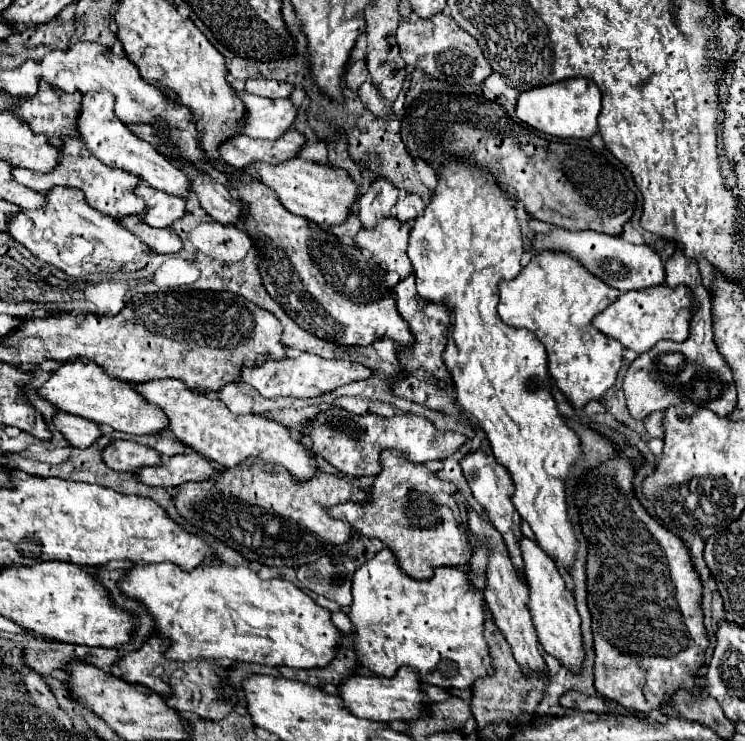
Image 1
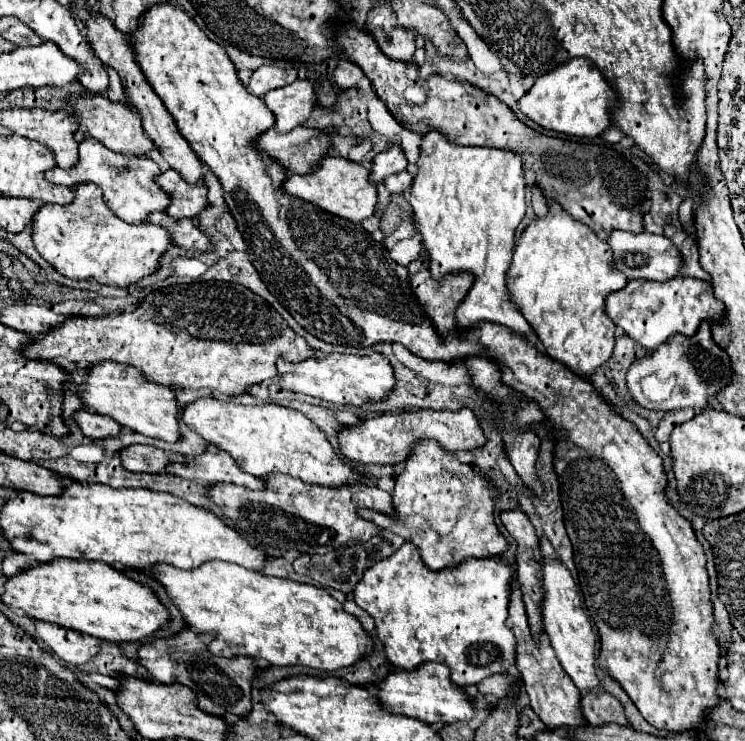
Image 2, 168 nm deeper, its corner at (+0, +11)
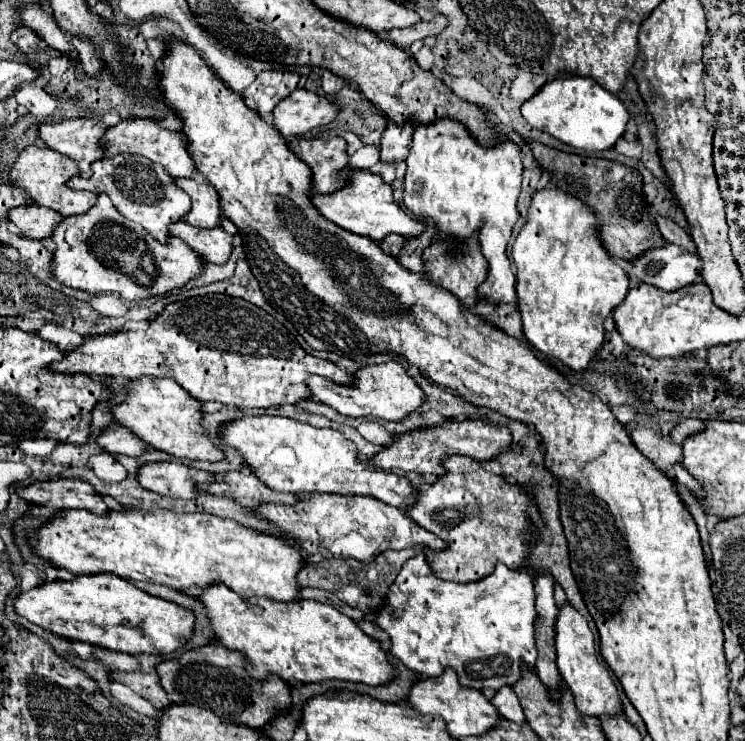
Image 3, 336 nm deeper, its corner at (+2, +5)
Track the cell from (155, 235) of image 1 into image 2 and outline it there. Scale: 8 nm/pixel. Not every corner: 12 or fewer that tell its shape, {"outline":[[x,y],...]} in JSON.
{"outline":[[154,212],[152,224],[164,226],[174,244],[212,252],[214,244],[190,218],[174,220]]}

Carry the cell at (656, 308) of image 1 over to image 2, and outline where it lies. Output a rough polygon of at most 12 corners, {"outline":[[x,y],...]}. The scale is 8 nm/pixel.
{"outline":[[632,280],[606,300],[626,336],[654,350],[724,318],[710,284]]}

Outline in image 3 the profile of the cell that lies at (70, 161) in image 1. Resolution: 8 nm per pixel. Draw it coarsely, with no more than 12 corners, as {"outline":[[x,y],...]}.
{"outline":[[138,154],[92,162],[72,190],[104,192],[158,242],[190,198]]}

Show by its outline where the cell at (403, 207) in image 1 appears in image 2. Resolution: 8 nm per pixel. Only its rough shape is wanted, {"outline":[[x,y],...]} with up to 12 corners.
{"outline":[[408,172],[388,176],[384,186],[390,194],[406,194],[412,184]]}

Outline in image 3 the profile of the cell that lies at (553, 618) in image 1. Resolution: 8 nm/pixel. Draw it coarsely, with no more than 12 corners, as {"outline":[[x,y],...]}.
{"outline":[[562,604],[556,664],[582,714],[622,710],[584,616]]}

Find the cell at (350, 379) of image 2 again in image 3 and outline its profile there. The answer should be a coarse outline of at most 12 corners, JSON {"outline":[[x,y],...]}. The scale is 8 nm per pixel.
{"outline":[[394,360],[350,386],[308,376],[314,400],[354,418],[398,422],[424,402]]}

